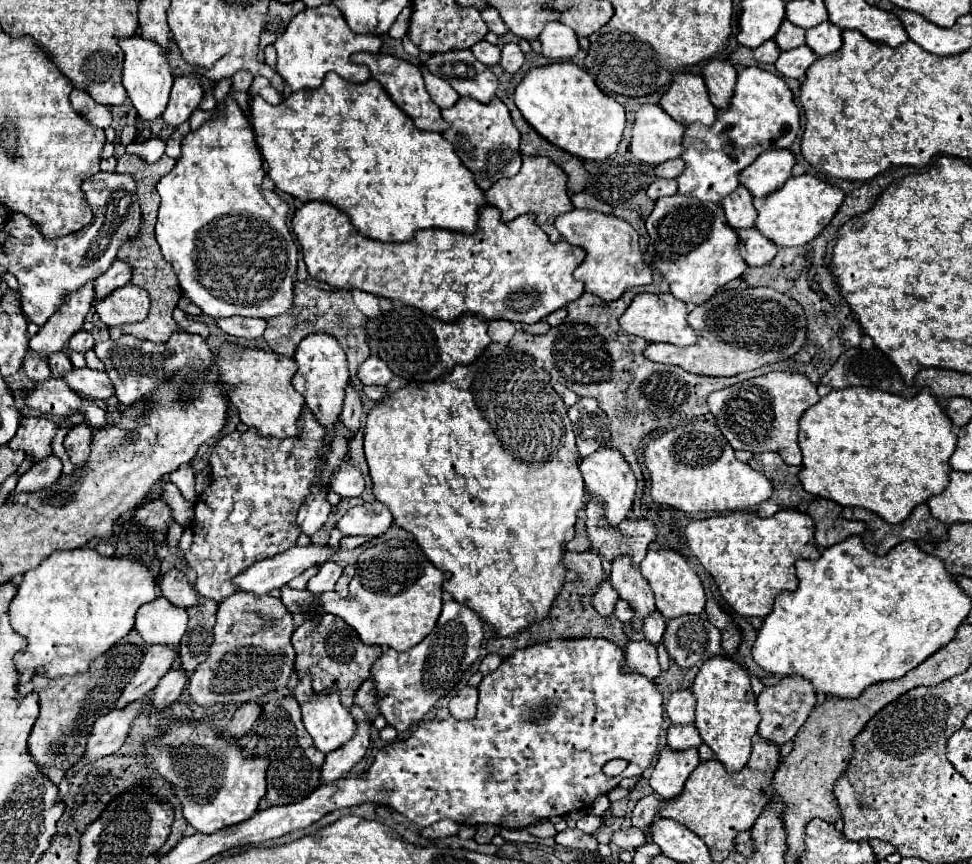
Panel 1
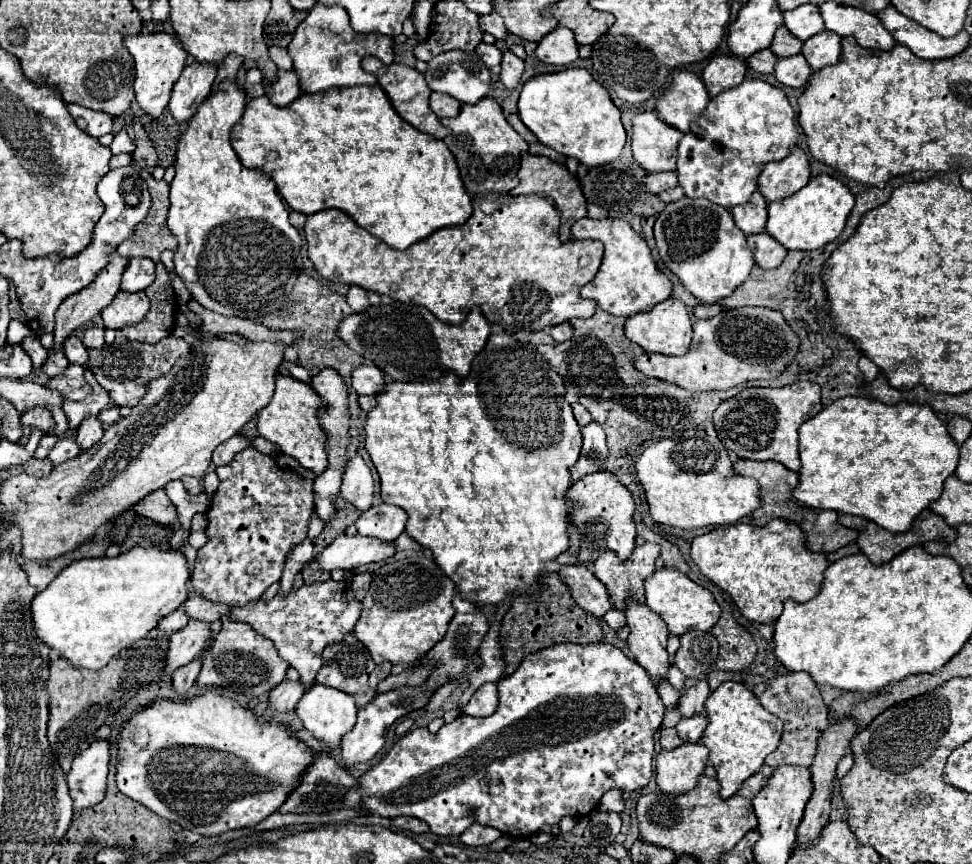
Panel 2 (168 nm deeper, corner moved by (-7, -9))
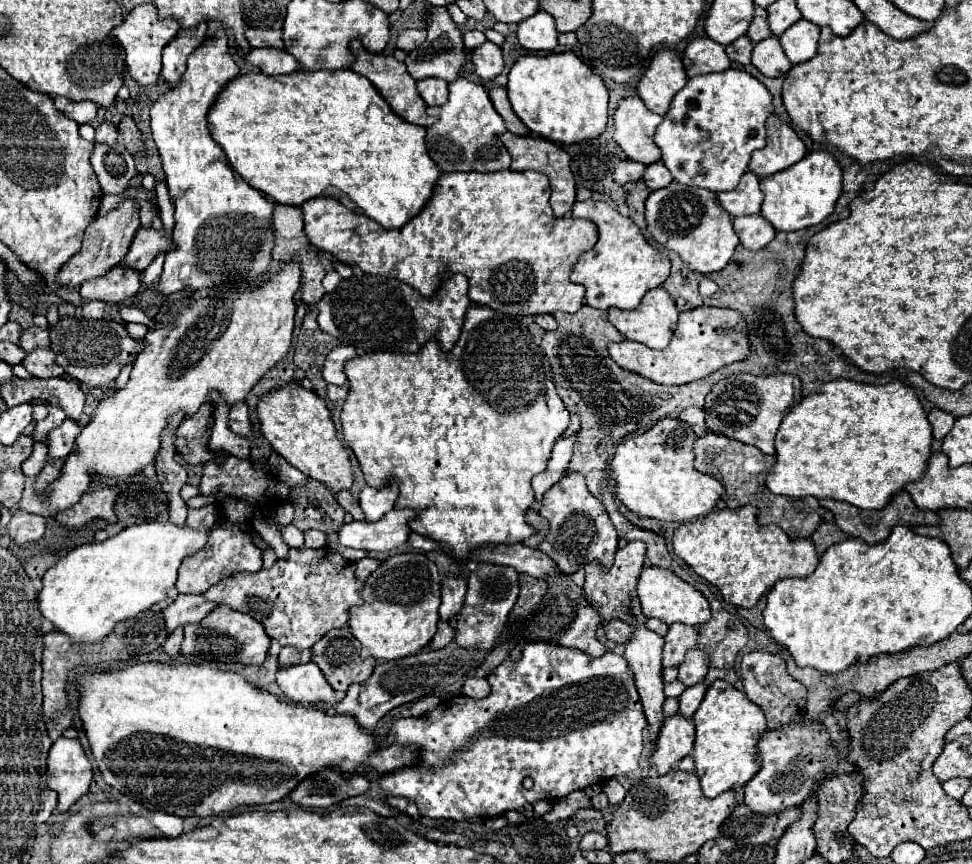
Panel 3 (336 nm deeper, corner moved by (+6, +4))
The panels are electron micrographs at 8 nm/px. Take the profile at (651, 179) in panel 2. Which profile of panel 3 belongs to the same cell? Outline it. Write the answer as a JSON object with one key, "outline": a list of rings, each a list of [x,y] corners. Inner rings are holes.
{"outline":[[[621,161],[615,171],[613,171],[613,179],[619,183],[619,185],[631,185],[631,183],[637,183],[645,173],[645,165],[637,163],[637,161]]]}

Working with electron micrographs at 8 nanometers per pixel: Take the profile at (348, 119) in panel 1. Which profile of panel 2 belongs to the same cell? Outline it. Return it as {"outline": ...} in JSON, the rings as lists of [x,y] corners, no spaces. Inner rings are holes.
{"outline":[[[378,84],[302,94],[284,108],[272,104],[268,96],[252,98],[230,134],[230,144],[242,166],[260,170],[274,180],[292,210],[310,216],[326,208],[338,208],[396,250],[406,250],[438,228],[460,226],[472,214],[472,198],[462,188],[458,166],[446,144],[404,122]]]}

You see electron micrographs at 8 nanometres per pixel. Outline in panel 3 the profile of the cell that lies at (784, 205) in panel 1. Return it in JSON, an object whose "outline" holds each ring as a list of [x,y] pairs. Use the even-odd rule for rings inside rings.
{"outline":[[[813,151],[789,169],[761,179],[761,191],[765,195],[761,203],[761,217],[767,219],[777,231],[799,231],[811,225],[819,225],[835,209],[842,194],[843,171],[833,155],[827,151]]]}

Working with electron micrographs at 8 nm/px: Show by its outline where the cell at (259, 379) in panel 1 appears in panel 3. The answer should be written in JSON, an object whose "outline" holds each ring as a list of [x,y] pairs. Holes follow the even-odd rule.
{"outline":[[[295,381],[277,387],[259,399],[257,417],[263,437],[271,443],[275,453],[285,457],[289,465],[309,475],[311,479],[325,483],[333,493],[351,487],[353,475],[349,455],[343,443],[337,439],[335,425],[325,401],[315,391],[309,391]]]}

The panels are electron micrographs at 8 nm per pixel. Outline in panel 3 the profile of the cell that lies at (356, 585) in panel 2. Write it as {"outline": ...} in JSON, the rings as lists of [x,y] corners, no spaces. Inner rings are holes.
{"outline":[[[365,557],[365,559],[357,561],[355,563],[355,575],[357,575],[357,579],[365,581],[377,569],[377,565],[379,565],[379,561],[377,559],[371,559],[371,557]]]}

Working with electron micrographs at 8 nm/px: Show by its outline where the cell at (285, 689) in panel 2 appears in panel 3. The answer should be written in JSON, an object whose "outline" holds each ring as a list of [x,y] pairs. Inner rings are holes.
{"outline":[[[283,647],[281,653],[279,653],[279,669],[285,669],[285,667],[291,667],[291,665],[301,665],[301,663],[307,663],[311,659],[311,651],[297,651],[293,647]]]}

